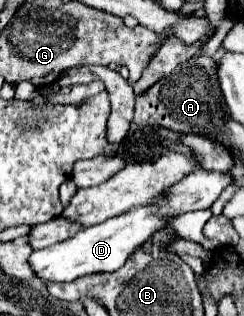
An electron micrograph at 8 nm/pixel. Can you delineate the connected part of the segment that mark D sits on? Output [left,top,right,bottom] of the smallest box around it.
[29,207,171,283]

